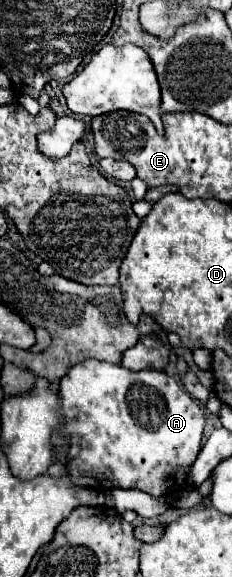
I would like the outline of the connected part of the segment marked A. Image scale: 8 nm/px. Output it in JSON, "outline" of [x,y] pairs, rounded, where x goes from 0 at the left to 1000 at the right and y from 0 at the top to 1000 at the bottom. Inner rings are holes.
{"outline":[[[366,620],[263,655],[254,683],[272,700],[272,740],[228,750],[220,768],[237,782],[259,782],[289,764],[302,768],[280,787],[237,789],[233,802],[203,816],[216,825],[250,828],[297,821],[315,839],[366,846],[384,842],[427,853],[487,846],[591,846],[642,853],[651,860],[703,860],[746,846],[797,842],[815,811],[858,787],[884,718],[875,707],[780,676],[754,655],[703,641],[573,645],[513,631]]]}

